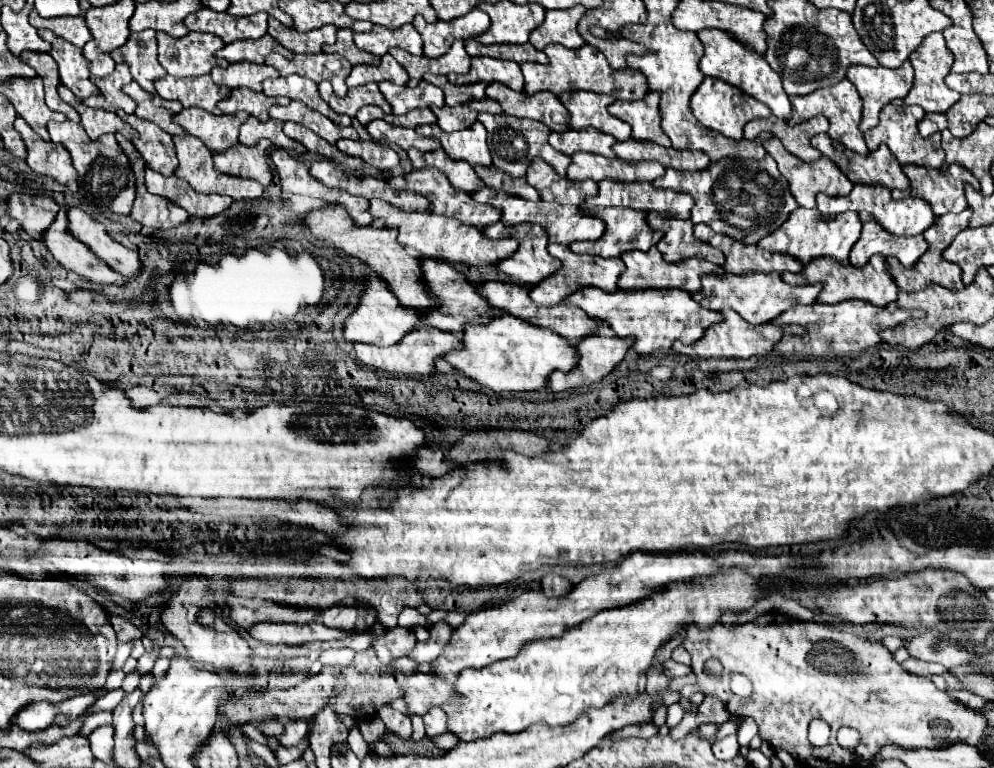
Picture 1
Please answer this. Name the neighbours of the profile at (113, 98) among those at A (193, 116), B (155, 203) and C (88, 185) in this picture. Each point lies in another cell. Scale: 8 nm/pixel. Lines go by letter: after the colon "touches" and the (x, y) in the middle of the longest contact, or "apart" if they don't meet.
A: apart
B: apart
C: apart

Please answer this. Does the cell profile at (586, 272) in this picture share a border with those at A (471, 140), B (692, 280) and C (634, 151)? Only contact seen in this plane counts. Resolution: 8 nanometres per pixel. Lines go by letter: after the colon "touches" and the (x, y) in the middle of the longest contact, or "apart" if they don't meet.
A: apart
B: touches (621, 273)
C: apart

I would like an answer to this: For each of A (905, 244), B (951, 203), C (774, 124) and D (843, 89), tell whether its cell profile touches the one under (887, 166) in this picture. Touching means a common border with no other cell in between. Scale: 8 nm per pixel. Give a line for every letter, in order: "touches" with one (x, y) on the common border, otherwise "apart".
A: apart
B: touches (906, 176)
C: touches (814, 146)
D: touches (845, 146)

